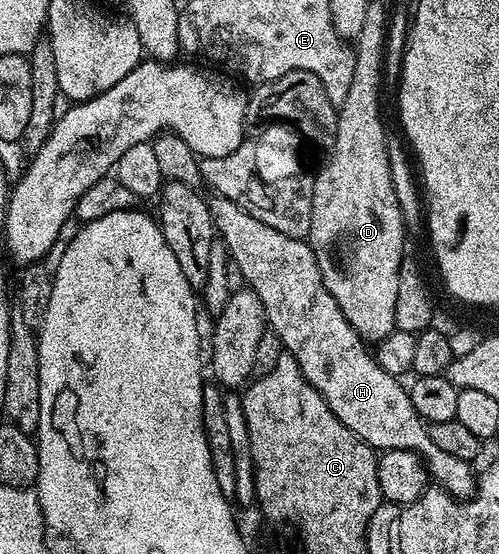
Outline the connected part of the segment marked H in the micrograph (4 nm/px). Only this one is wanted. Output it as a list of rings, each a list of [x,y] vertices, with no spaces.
[[[213,195],[209,199],[209,212],[213,218],[215,233],[225,243],[228,258],[231,263],[242,273],[242,278],[249,289],[260,296],[260,304],[264,304],[264,312],[269,329],[273,330],[275,336],[281,340],[285,353],[291,354],[296,364],[302,369],[302,374],[319,392],[324,400],[336,412],[336,416],[349,428],[354,435],[376,452],[394,449],[406,449],[408,452],[416,453],[426,463],[429,477],[441,489],[446,490],[452,497],[459,500],[473,498],[476,489],[476,470],[469,462],[460,460],[450,453],[436,448],[432,444],[432,436],[427,423],[423,422],[421,416],[412,408],[410,391],[405,385],[401,386],[395,375],[389,374],[383,366],[379,366],[373,353],[366,354],[367,343],[348,324],[348,320],[342,312],[336,300],[332,300],[332,294],[328,288],[324,288],[324,280],[320,276],[318,261],[305,239],[285,236],[263,224],[254,216],[249,216],[238,204],[226,197]]]

